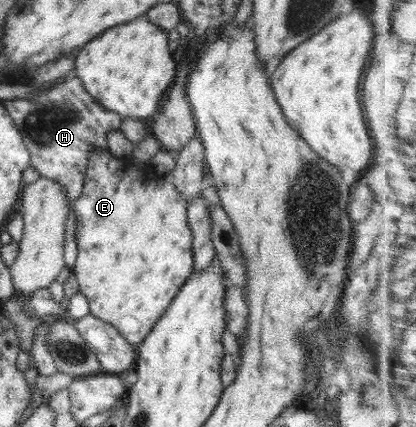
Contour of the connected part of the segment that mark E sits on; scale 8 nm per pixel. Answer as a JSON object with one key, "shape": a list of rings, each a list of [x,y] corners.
{"shape":[[[92,150],[90,158],[88,158],[88,167],[86,169],[86,178],[84,178],[84,186],[82,194],[73,202],[73,212],[76,218],[76,244],[77,244],[77,259],[72,266],[75,278],[79,283],[79,292],[86,296],[89,303],[90,313],[94,317],[98,317],[113,325],[122,337],[125,337],[130,345],[138,345],[151,332],[158,318],[168,309],[180,288],[188,281],[188,278],[193,274],[194,262],[194,240],[189,222],[187,221],[188,203],[184,196],[174,188],[172,181],[168,183],[166,179],[162,179],[162,183],[156,179],[156,175],[150,177],[152,181],[148,181],[146,187],[146,171],[140,167],[134,167],[134,163],[128,159],[116,158],[110,151]]]}

